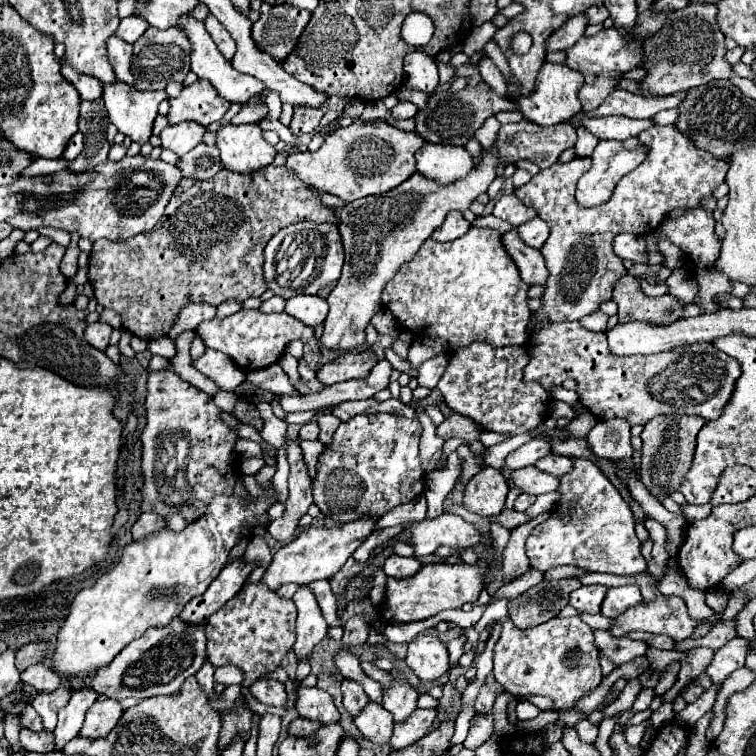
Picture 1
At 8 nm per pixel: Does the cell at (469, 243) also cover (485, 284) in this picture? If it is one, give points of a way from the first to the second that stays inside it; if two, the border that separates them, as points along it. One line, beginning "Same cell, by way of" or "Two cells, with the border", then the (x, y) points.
Same cell, by way of (483, 263)

